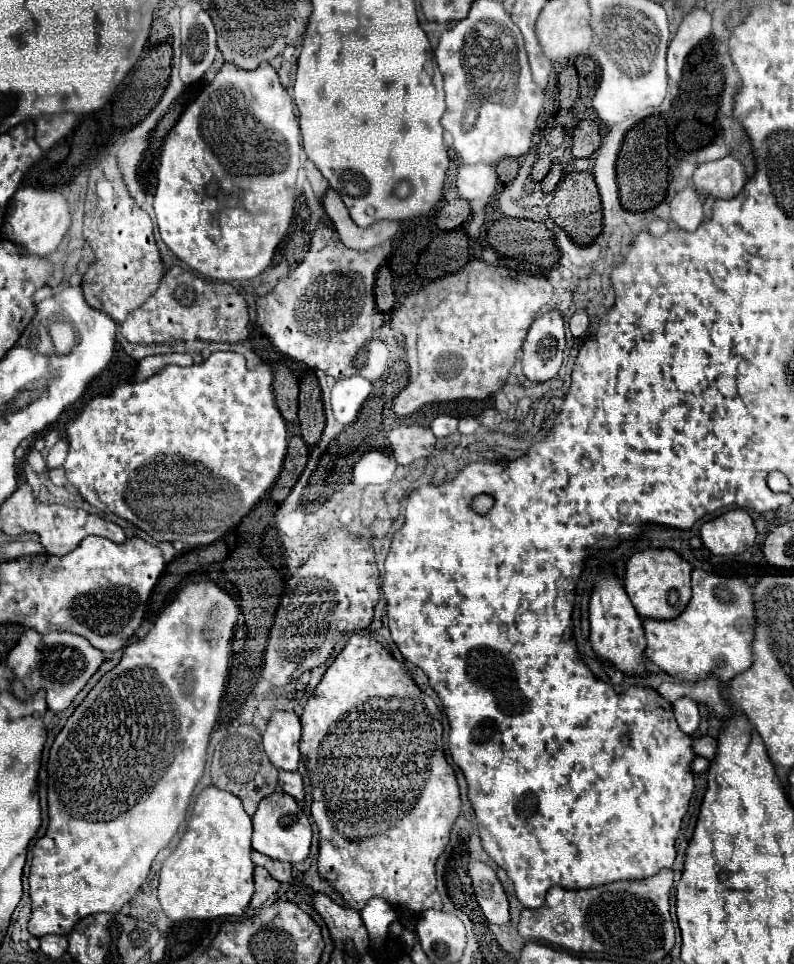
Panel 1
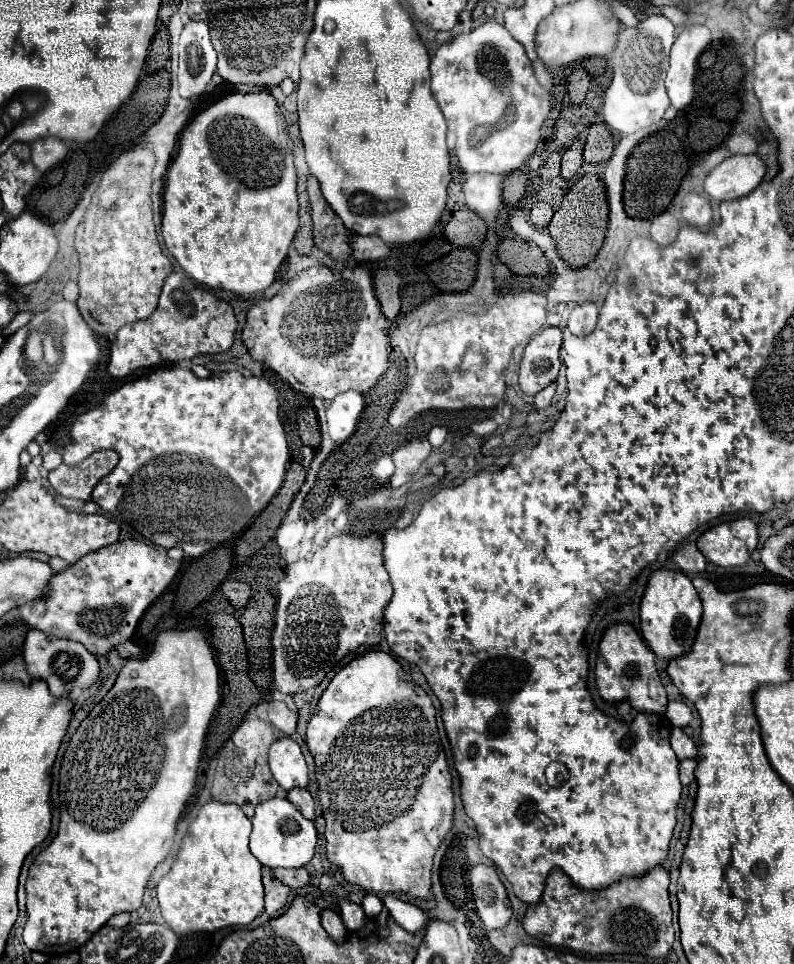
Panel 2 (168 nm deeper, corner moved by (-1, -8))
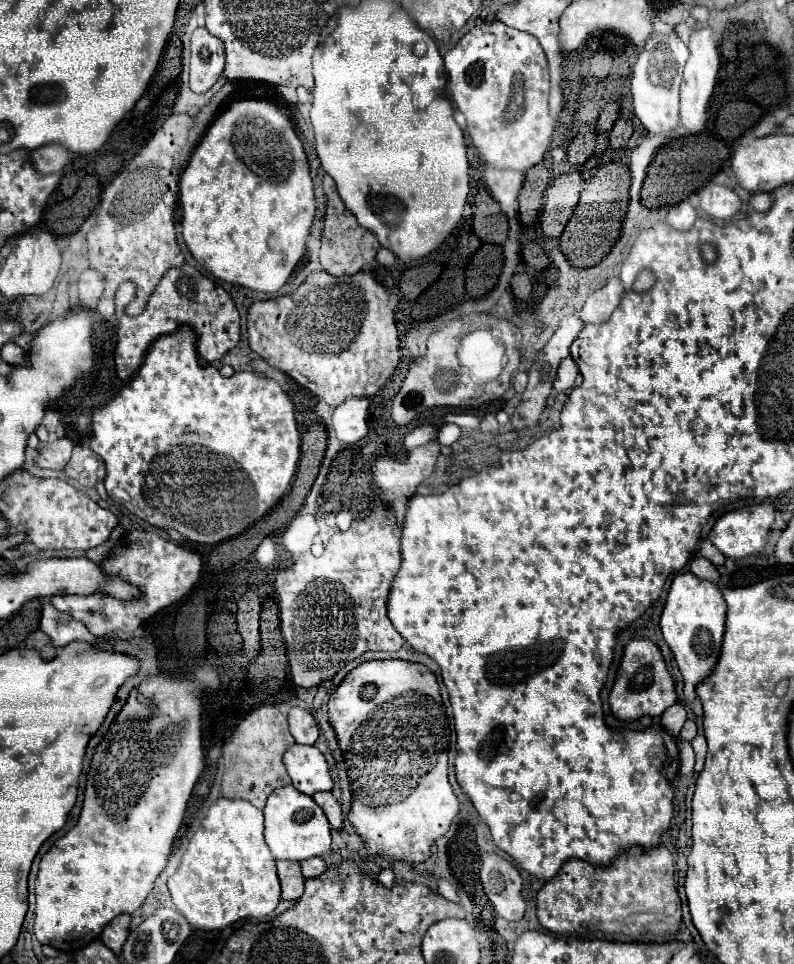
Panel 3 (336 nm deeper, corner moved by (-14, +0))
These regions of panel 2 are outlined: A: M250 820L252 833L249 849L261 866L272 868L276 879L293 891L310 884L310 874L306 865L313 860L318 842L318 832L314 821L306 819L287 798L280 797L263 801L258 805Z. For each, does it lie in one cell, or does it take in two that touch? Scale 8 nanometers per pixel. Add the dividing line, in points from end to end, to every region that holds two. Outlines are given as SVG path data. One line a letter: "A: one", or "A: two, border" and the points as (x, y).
A: two, border (305, 866), (296, 868), (276, 867), (272, 869)

